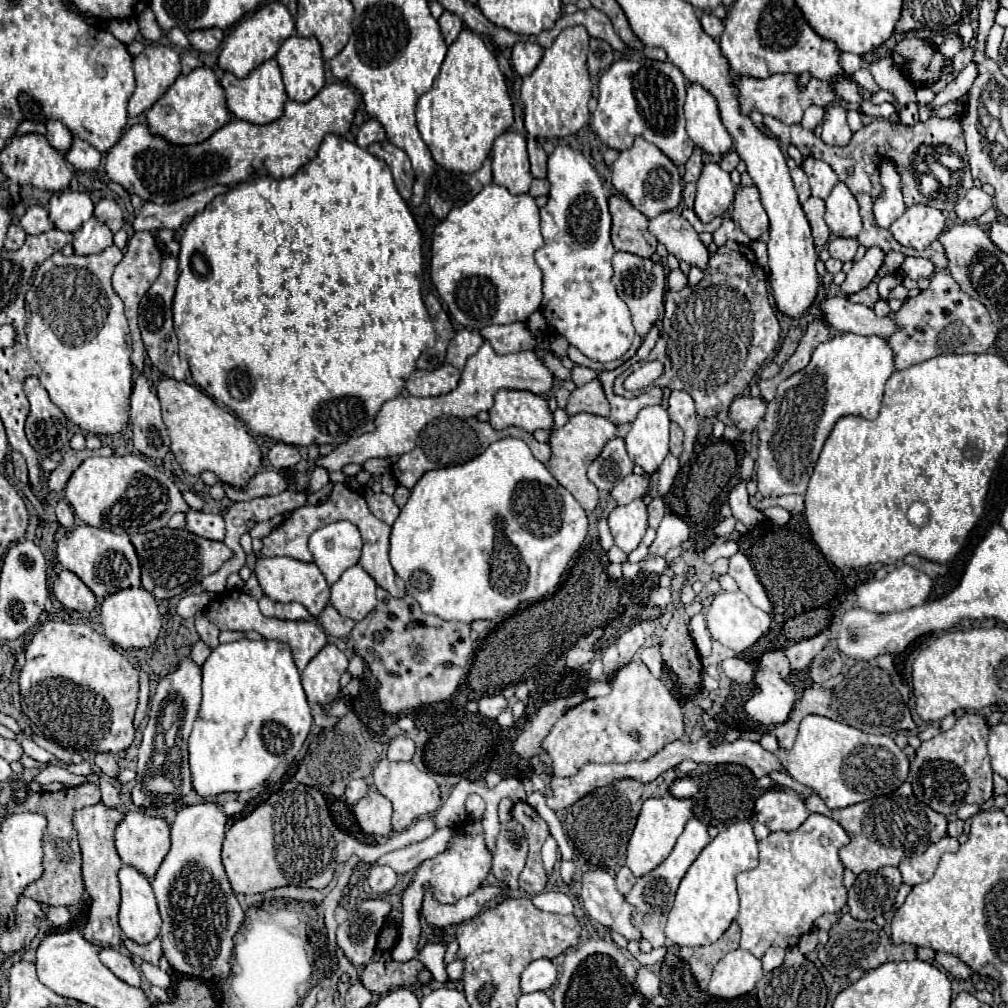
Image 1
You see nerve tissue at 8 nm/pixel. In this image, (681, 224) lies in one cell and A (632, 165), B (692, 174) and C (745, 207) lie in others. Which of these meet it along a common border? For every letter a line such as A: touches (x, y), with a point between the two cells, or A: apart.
A: touches (664, 212)
B: apart
C: apart

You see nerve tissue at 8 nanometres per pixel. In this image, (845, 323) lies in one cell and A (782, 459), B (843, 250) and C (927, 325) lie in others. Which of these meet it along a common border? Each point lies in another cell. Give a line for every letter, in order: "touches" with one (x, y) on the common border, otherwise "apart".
A: touches (861, 334)
B: apart
C: touches (895, 329)

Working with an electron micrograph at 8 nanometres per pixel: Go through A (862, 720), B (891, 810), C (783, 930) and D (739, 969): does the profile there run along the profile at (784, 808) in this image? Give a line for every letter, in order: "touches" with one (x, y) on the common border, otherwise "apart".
A: apart
B: touches (805, 806)
C: touches (792, 830)
D: apart

